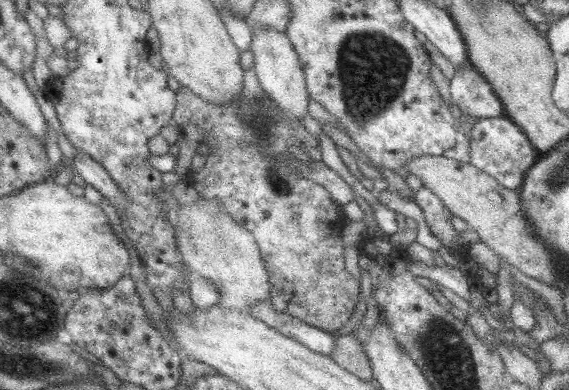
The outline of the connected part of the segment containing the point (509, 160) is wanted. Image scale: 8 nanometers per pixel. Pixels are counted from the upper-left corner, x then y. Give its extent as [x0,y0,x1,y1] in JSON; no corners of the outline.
[467,116,540,190]

